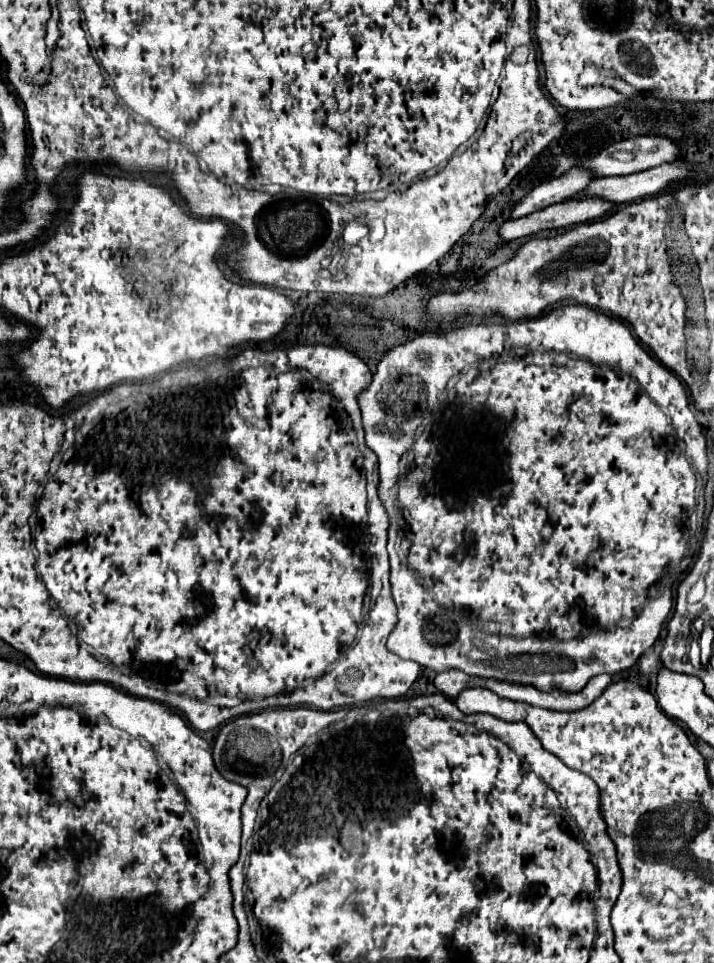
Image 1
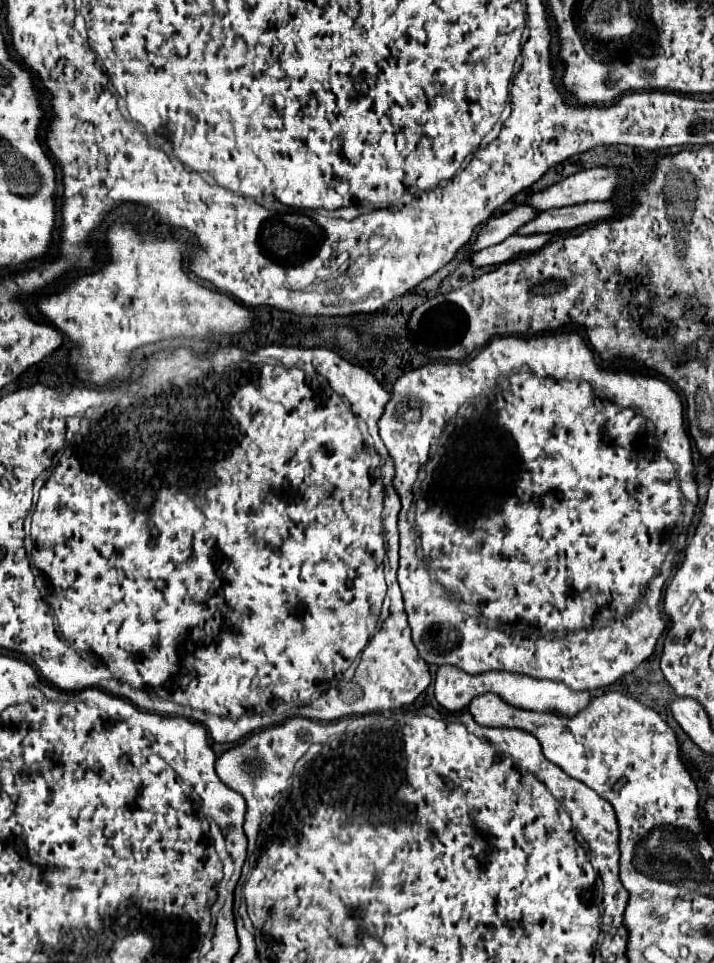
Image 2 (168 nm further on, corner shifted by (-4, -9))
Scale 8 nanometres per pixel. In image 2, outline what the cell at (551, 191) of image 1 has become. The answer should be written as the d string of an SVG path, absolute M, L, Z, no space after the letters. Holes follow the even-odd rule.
M515 206L513 210L501 214L499 218L489 218L483 228L479 230L475 242L471 244L471 252L479 252L483 248L495 246L499 242L503 242L505 238L509 238L519 226L523 226L525 222L533 220L537 216L537 212L529 206Z

